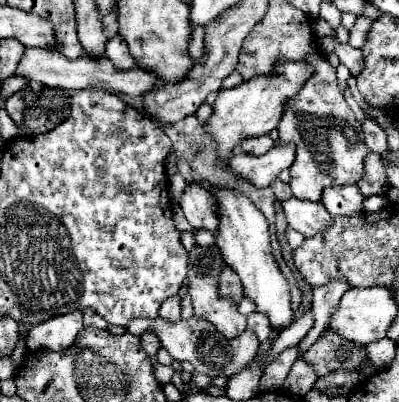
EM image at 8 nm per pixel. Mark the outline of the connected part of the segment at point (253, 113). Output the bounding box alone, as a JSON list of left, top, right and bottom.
[206,59,314,159]

